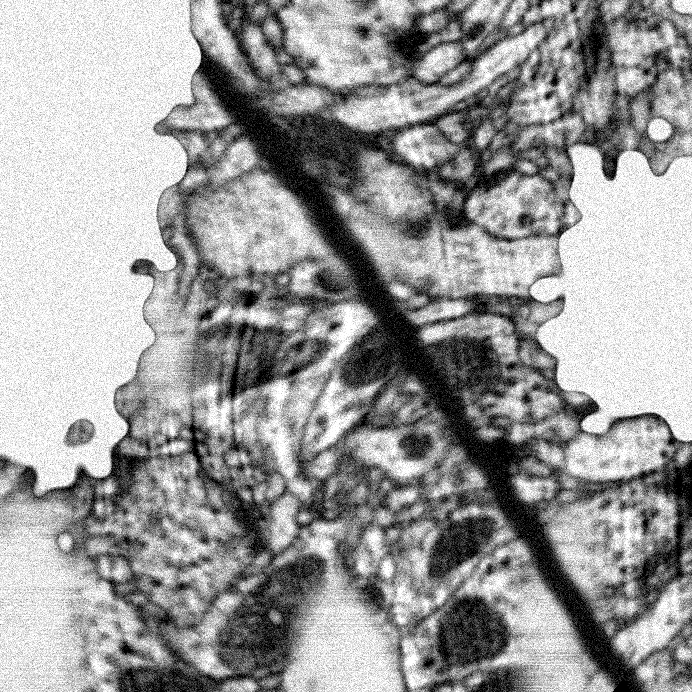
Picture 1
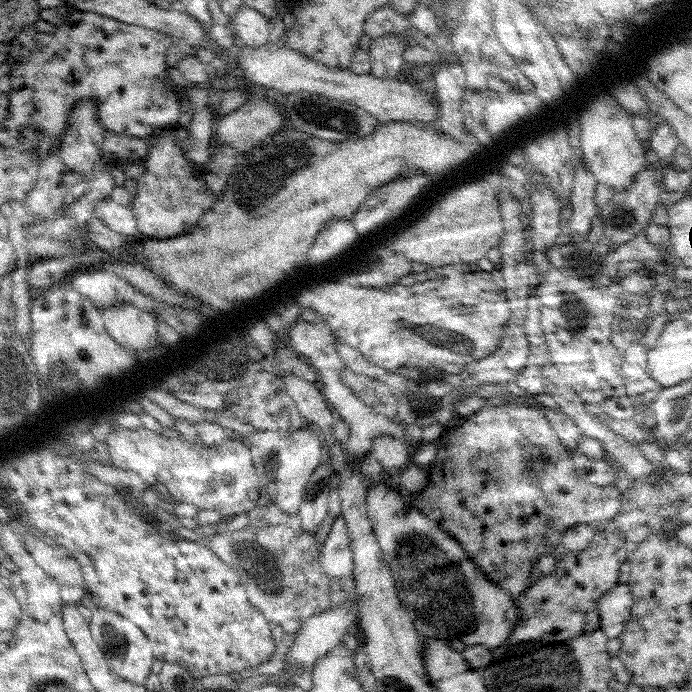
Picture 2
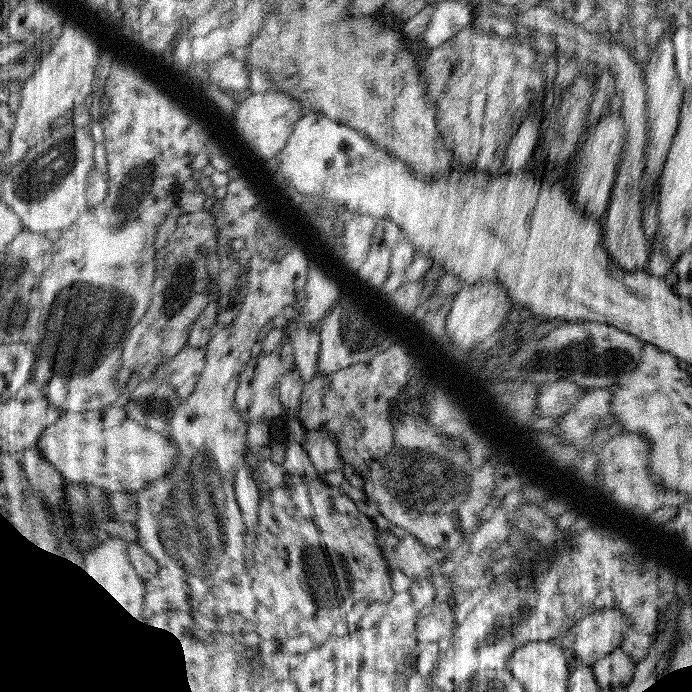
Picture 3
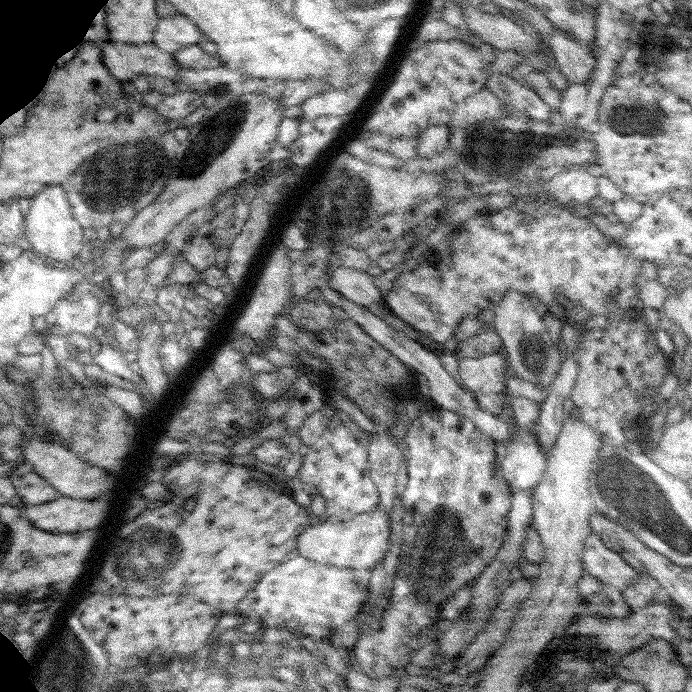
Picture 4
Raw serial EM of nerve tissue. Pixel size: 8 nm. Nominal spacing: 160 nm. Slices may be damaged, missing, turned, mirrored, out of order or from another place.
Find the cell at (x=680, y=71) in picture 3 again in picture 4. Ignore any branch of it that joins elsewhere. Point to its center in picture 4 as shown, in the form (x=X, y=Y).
(x=573, y=188)

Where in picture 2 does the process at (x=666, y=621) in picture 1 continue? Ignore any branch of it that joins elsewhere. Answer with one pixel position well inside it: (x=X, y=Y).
(x=114, y=691)

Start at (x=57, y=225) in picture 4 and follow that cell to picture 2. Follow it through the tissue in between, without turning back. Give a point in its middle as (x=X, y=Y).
(x=682, y=352)

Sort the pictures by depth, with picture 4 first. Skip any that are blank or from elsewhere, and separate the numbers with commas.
4, 2, 1, 3

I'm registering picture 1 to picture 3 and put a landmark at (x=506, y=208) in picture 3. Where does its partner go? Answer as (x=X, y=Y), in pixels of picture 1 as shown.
(x=429, y=211)

